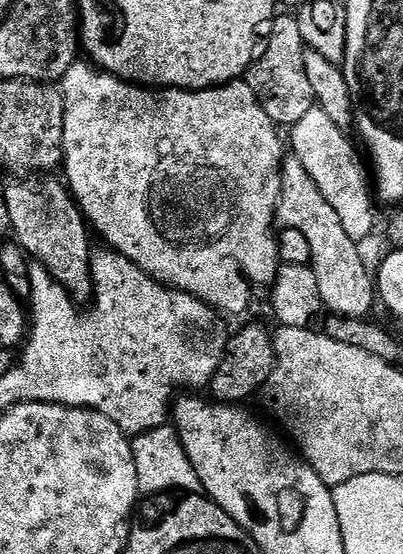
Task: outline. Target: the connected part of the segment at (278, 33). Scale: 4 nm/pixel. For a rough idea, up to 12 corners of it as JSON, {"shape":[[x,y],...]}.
{"shape":[[294,16],[270,22],[245,83],[276,127],[316,106]]}

